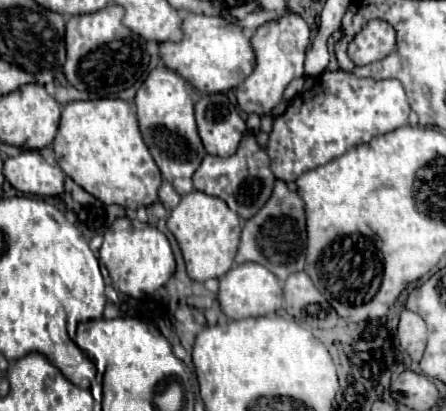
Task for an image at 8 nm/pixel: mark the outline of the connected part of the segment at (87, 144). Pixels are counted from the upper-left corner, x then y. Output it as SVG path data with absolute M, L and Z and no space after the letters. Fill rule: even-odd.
M136 96L133 103L122 99L72 101L64 107L54 153L60 169L84 191L102 203L116 203L128 211L158 201L162 173L154 163L138 127Z

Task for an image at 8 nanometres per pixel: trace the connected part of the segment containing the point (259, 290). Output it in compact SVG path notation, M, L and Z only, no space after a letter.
M244 263L232 267L226 275L220 277L220 293L218 301L222 311L230 319L246 319L258 315L270 315L282 307L282 283L276 279L272 271L262 267L260 263Z

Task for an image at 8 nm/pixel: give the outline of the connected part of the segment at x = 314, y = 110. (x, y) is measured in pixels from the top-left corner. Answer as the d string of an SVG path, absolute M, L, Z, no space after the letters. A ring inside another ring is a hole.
M322 71L314 87L296 95L288 109L274 119L268 141L272 171L282 181L296 181L308 169L320 167L352 147L370 143L372 137L396 131L408 123L410 105L396 79L364 79L348 71Z

